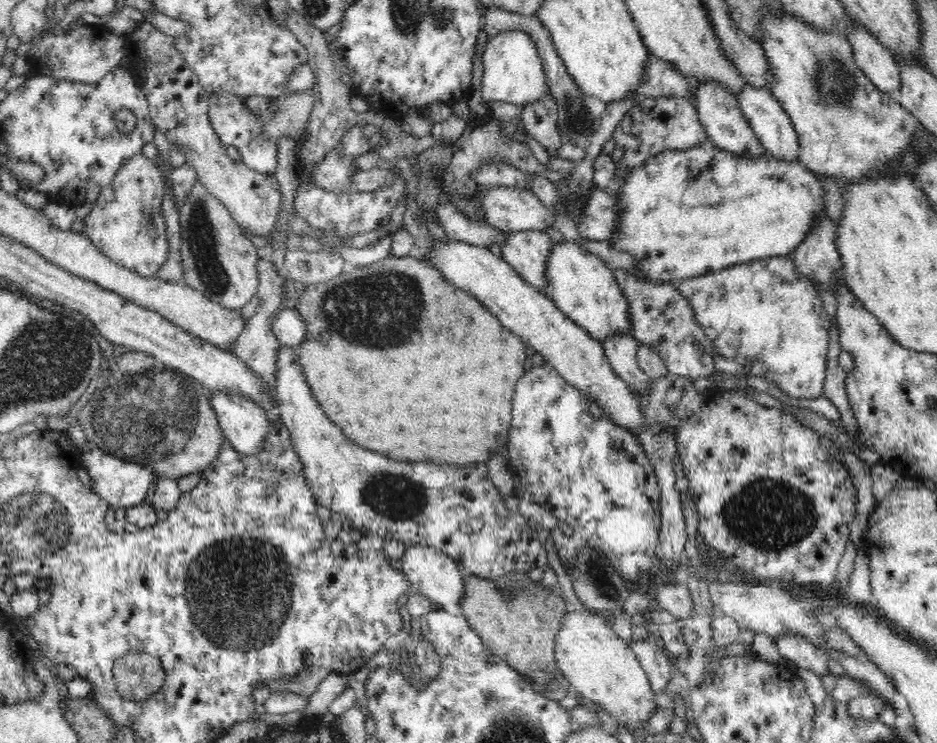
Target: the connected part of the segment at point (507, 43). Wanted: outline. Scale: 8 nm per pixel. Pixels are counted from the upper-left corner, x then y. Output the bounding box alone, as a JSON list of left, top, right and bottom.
[481,30,548,108]

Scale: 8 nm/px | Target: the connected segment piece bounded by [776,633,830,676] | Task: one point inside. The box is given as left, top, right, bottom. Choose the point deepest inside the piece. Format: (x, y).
(797, 648)

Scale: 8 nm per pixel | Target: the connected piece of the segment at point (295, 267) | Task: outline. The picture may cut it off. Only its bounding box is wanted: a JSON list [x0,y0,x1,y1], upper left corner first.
[284,250,344,287]

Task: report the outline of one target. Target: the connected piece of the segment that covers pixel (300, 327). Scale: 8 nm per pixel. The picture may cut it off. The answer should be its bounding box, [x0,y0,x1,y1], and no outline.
[272,309,306,348]

